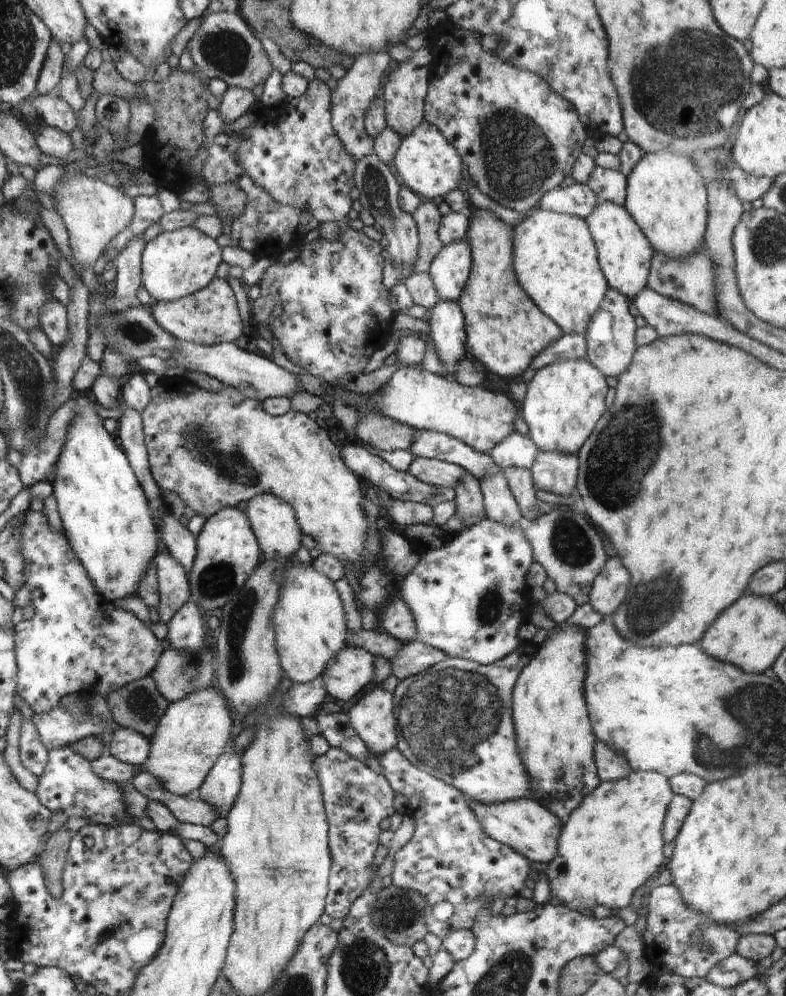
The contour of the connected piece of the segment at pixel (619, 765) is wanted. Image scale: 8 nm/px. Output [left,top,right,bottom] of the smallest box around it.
[593,740,632,782]

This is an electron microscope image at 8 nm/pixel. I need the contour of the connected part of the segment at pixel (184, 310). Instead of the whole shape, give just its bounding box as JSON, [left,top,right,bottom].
[153,277,243,345]

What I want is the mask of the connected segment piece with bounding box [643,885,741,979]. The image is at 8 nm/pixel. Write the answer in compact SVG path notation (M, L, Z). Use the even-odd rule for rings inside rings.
M674 885L653 886L647 899L648 917L643 932L643 943L648 955L662 958L664 966L673 973L691 979L705 976L721 960L737 952L739 932L714 934L712 920L694 912L684 904L680 891Z

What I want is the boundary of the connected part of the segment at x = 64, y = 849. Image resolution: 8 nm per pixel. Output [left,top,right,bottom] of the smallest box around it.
[38,824,73,897]

